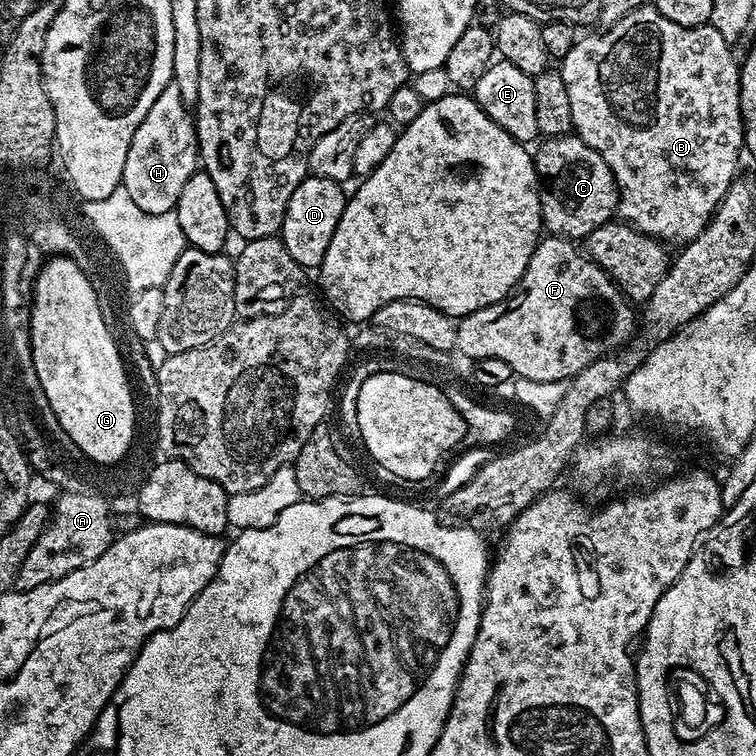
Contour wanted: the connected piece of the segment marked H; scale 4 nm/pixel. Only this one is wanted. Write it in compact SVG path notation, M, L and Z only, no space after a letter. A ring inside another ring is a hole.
M175 82L168 84L162 94L158 94L154 106L146 110L146 118L134 130L134 138L130 138L130 150L126 150L126 166L124 167L124 178L122 186L130 198L134 198L134 203L141 210L146 210L146 214L166 214L173 211L178 202L178 194L182 186L198 170L198 145L196 143L196 126L193 113L189 105L184 103L184 95Z

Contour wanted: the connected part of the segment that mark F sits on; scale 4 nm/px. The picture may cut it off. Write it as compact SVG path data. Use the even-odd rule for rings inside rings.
M545 235L540 243L536 245L534 254L530 254L530 262L526 266L522 278L516 283L516 287L512 289L509 295L496 304L486 306L482 310L474 310L474 314L459 317L456 325L455 351L457 353L461 352L464 356L469 356L469 361L472 362L482 359L501 359L502 362L506 362L507 366L512 368L513 373L519 378L530 378L534 382L558 382L559 380L567 382L582 370L586 370L586 366L590 366L590 362L598 362L598 358L611 356L613 352L623 349L638 331L637 309L632 301L621 292L615 280L608 277L608 271L605 268L598 267L591 256L585 254L581 249L580 253L576 248L579 247L573 241L565 240L562 236Z

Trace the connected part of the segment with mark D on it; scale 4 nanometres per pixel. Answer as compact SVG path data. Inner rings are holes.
M309 174L294 190L294 194L290 194L278 235L286 250L290 250L290 258L294 258L294 262L298 262L305 270L319 269L322 258L326 258L330 238L334 238L334 230L338 230L338 218L342 218L346 199L346 192L342 189L339 183L330 178Z

